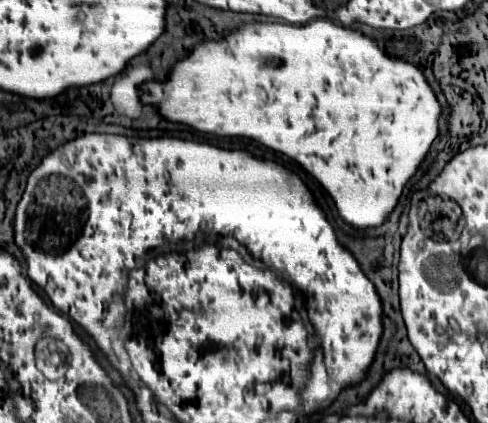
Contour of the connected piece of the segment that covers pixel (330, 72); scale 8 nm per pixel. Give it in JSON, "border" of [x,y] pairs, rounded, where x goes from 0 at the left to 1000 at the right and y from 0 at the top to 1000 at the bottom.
{"border":[[[639,47],[623,61],[598,61],[598,57],[566,57],[566,52],[520,52],[520,57],[500,57],[496,66],[480,71],[475,80],[467,80],[459,95],[451,99],[414,99],[398,113],[398,123],[377,137],[373,147],[365,147],[352,161],[352,175],[344,184],[344,194],[324,199],[324,194],[303,194],[291,203],[291,241],[295,246],[324,246],[328,265],[352,284],[352,288],[377,288],[402,307],[414,312],[430,312],[443,322],[504,322],[504,326],[520,326],[529,336],[537,336],[545,350],[557,350],[574,364],[586,364],[594,374],[602,374],[611,388],[619,388],[680,463],[693,506],[721,530],[725,539],[754,539],[754,534],[775,534],[791,520],[791,511],[803,501],[803,492],[811,487],[828,435],[836,430],[836,421],[848,411],[848,402],[857,397],[857,388],[869,378],[881,340],[893,326],[893,279],[902,274],[902,251],[893,241],[893,227],[885,217],[885,208],[877,203],[877,194],[869,189],[865,170],[828,147],[828,142],[811,142],[791,132],[754,85],[746,85],[742,76],[725,76],[717,66],[693,61],[684,52],[672,47]]]}

